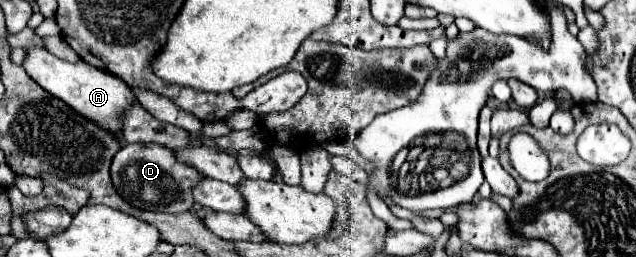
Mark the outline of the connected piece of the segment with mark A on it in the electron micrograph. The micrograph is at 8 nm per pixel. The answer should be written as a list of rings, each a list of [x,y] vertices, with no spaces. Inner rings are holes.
[[[27,47],[25,51],[27,51],[27,55],[23,61],[23,67],[35,83],[39,83],[47,93],[65,101],[77,113],[95,121],[103,129],[109,129],[111,133],[117,133],[117,135],[121,133],[119,113],[123,113],[131,103],[135,103],[135,95],[119,77],[115,77],[107,71],[95,69],[93,65],[87,65],[81,59],[77,63],[67,63],[67,61],[55,57],[53,53],[49,53],[45,47]]]

